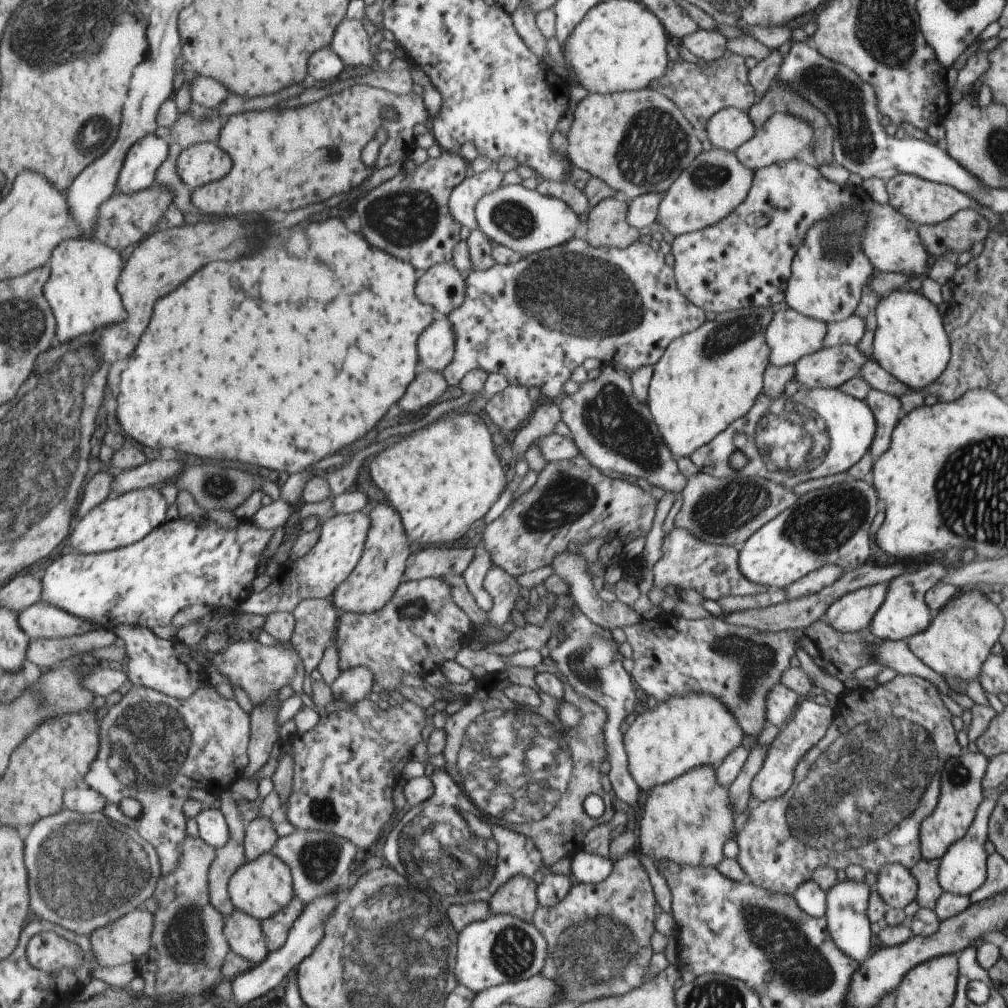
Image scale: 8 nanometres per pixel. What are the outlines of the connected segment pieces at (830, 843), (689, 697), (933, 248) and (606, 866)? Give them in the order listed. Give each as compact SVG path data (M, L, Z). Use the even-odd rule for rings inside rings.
M898 673L893 680L879 685L876 690L865 689L861 686L849 690L843 688L836 702L835 713L835 725L829 728L828 734L816 746L808 750L796 765L794 781L790 788L780 798L753 808L744 828L739 831L734 841L734 849L738 856L736 859L747 875L747 881L765 888L768 892L793 896L797 888L806 883L806 880L812 879L814 871L823 865L832 866L836 871L842 869L842 872L846 872L846 868L860 864L865 872L877 872L880 871L880 868L894 863L911 869L917 864L917 861L922 859L918 836L919 826L936 808L941 788L942 766L948 759L960 754L960 746L958 746L956 734L954 734L956 730L952 728L952 714L944 706L940 692L936 690L934 684L926 682L922 677Z
M688 692L670 696L653 709L642 707L635 722L626 732L626 752L630 774L642 793L647 795L658 784L678 779L682 774L702 766L720 766L734 750L742 746L744 732L737 717L722 704L722 700L704 694Z
M968 208L957 212L956 215L944 222L936 223L934 226L921 225L919 227L922 244L926 246L931 257L937 258L946 252L957 252L960 255L962 252L970 251L975 242L980 242L989 236L990 220L986 216L982 216L978 210Z
M582 850L572 856L571 873L580 883L599 883L610 876L613 866L609 857Z

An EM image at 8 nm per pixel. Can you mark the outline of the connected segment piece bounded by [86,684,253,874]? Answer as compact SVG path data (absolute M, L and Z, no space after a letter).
M207 684L197 693L194 693L192 698L186 700L171 697L166 692L160 692L155 688L134 686L117 705L110 707L110 712L103 718L102 752L100 752L98 760L92 764L92 770L90 770L90 776L86 778L86 784L109 798L110 802L105 812L111 819L126 824L126 826L134 828L136 832L146 835L146 840L149 840L157 848L159 856L162 856L163 874L176 872L178 866L180 866L182 856L184 856L184 840L188 838L189 820L186 816L186 802L194 800L194 796L201 796L202 792L213 793L217 797L222 792L230 792L231 788L234 788L234 784L238 784L238 781L246 776L246 769L250 766L251 761L250 745L253 739L253 720L251 715L252 713L246 712L240 706L240 702L235 697L225 698L217 692L214 686Z

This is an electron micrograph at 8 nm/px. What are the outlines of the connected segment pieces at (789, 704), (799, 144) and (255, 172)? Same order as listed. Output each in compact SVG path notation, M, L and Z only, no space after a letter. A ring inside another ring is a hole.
M778 682L768 694L766 700L766 718L768 724L774 724L776 728L782 729L788 718L792 718L792 712L798 704L798 696L796 692L792 692L790 688L782 682Z
M778 112L768 120L765 126L757 130L753 139L742 144L734 151L734 154L738 156L738 160L742 164L746 164L748 168L754 168L756 172L760 168L766 168L772 164L778 164L778 162L794 160L796 154L802 148L806 148L810 142L812 142L812 124L808 124L806 120L802 120L798 116L792 116L788 112Z
M352 84L350 88L324 98L320 102L312 102L300 108L276 107L266 109L264 112L250 111L236 114L225 120L219 140L223 149L236 158L236 168L225 179L200 187L193 193L193 204L200 212L230 212L232 200L236 200L236 190L242 190L242 212L274 212L274 208L282 210L296 210L316 202L316 196L324 202L334 196L346 194L353 190L352 186L360 186L371 174L372 169L362 162L364 146L374 140L378 129L387 133L387 140L380 145L375 168L382 168L388 164L396 164L402 158L408 158L412 152L412 128L414 124L428 125L431 120L424 97L413 92L408 94L394 94L393 92L373 87L368 84ZM392 108L398 118L385 120L382 110Z

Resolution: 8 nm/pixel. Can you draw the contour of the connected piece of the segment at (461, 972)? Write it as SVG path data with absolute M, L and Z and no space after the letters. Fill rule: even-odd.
M491 914L488 920L470 923L458 939L456 980L476 993L509 982L528 980L542 970L546 940L533 923L512 914Z

